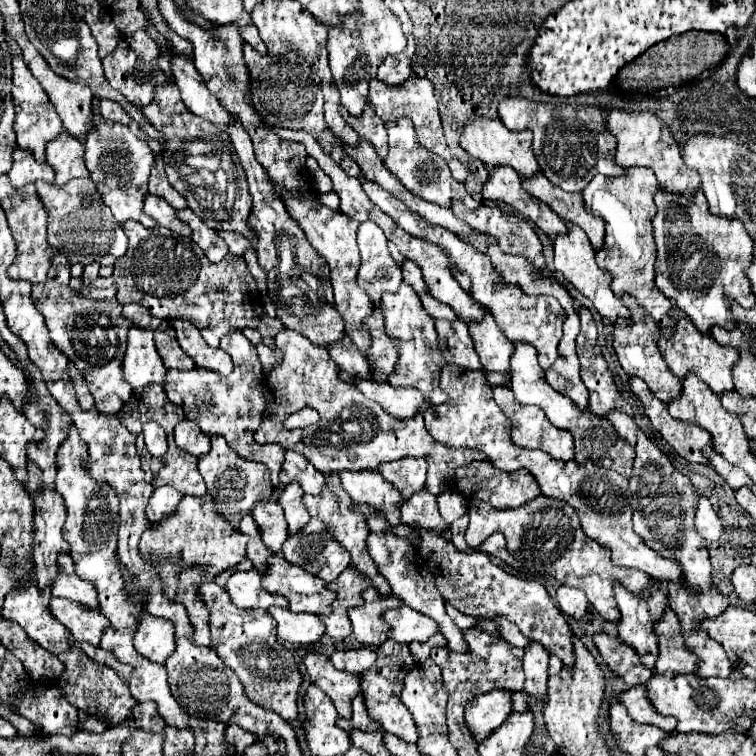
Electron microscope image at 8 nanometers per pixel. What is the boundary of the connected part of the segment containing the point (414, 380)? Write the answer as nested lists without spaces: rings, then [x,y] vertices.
[[[402,282],[400,290],[384,292],[380,310],[384,314],[384,330],[398,348],[398,362],[396,362],[394,372],[390,374],[388,382],[392,386],[414,386],[414,388],[422,390],[424,396],[430,402],[434,402],[434,406],[448,402],[448,396],[440,388],[440,370],[444,368],[446,360],[438,348],[434,320],[422,308],[422,302],[420,302],[420,296],[416,294],[416,290],[412,290],[412,286]]]

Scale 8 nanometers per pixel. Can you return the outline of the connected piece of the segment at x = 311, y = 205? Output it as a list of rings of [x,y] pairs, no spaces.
[[[284,190],[282,198],[284,198],[284,204],[288,206],[290,216],[300,224],[306,238],[314,246],[314,250],[326,260],[326,264],[330,268],[330,282],[334,288],[334,304],[344,320],[346,334],[354,340],[358,350],[364,356],[368,356],[368,346],[372,346],[372,336],[368,334],[368,330],[364,330],[364,318],[368,318],[368,314],[372,314],[372,300],[356,284],[356,272],[360,266],[357,244],[357,231],[360,222],[348,218],[346,214],[340,214],[338,210],[326,208],[324,204],[320,204],[320,200],[316,196],[312,198],[306,194],[296,194],[296,192]]]

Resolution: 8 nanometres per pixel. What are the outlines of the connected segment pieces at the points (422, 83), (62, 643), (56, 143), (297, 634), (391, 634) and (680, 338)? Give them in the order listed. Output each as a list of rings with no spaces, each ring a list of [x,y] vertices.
[[[412,76],[412,78],[408,78],[408,80],[402,84],[402,88],[398,90],[398,88],[390,88],[390,86],[386,86],[384,82],[380,82],[380,80],[374,78],[374,80],[370,82],[370,98],[372,98],[374,106],[376,106],[376,114],[380,114],[380,118],[384,118],[384,122],[388,122],[388,120],[392,120],[392,118],[398,118],[398,116],[410,118],[410,120],[414,122],[414,128],[416,128],[416,134],[418,134],[418,142],[420,142],[424,148],[432,150],[434,154],[442,156],[442,158],[448,162],[448,166],[450,166],[450,170],[452,170],[452,176],[456,176],[460,182],[466,180],[468,168],[466,168],[456,156],[450,154],[450,150],[448,150],[448,146],[446,146],[446,142],[444,142],[444,132],[442,132],[442,124],[440,124],[440,116],[438,116],[438,102],[436,102],[436,98],[434,98],[432,82],[428,82],[426,78]]]
[[[32,580],[30,586],[16,586],[16,590],[12,590],[6,600],[4,600],[4,606],[2,606],[2,618],[6,620],[12,620],[16,624],[20,624],[24,628],[24,632],[28,636],[32,636],[34,642],[38,642],[42,648],[46,648],[48,652],[52,654],[62,654],[62,652],[68,652],[70,646],[68,646],[68,636],[70,632],[64,628],[64,624],[60,624],[48,610],[48,602],[50,602],[52,594],[48,590],[40,590],[36,586],[36,582]]]
[[[60,134],[46,146],[46,162],[54,168],[54,186],[64,186],[72,178],[88,178],[88,168],[84,164],[84,144],[70,134]]]
[[[270,606],[268,612],[278,622],[276,636],[280,642],[310,644],[324,634],[324,622],[316,614],[294,614],[278,606]]]
[[[400,606],[396,610],[386,610],[384,620],[388,622],[388,638],[396,640],[400,644],[410,644],[410,642],[426,642],[434,632],[438,632],[436,622],[428,620],[420,612]]]
[[[674,308],[672,310],[672,318],[676,318],[676,326],[670,332],[674,336],[674,340],[658,340],[658,348],[662,352],[664,362],[668,364],[668,368],[682,380],[688,372],[696,374],[700,380],[704,380],[716,394],[722,394],[726,390],[734,390],[732,384],[732,366],[738,360],[738,352],[730,346],[720,346],[710,334],[700,334],[696,330],[696,326],[692,326],[692,320],[680,310]]]

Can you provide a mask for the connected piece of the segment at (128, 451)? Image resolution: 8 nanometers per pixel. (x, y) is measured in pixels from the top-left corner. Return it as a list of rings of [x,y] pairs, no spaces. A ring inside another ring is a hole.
[[[56,394],[54,396],[62,406],[64,410],[70,414],[70,418],[74,420],[74,426],[78,428],[78,434],[80,438],[84,440],[86,448],[88,448],[88,456],[82,460],[82,466],[88,470],[88,474],[96,480],[96,482],[106,482],[112,486],[112,490],[116,490],[118,498],[120,498],[120,530],[118,530],[118,556],[120,556],[120,562],[126,566],[128,574],[138,578],[138,584],[140,588],[146,592],[146,610],[150,614],[156,614],[160,618],[166,618],[174,624],[176,628],[176,636],[188,636],[192,638],[192,624],[188,620],[188,614],[184,610],[184,606],[180,606],[178,602],[170,602],[164,594],[162,594],[162,588],[160,588],[160,576],[156,574],[156,570],[152,570],[150,562],[146,558],[142,558],[138,554],[138,542],[140,542],[140,534],[150,526],[144,510],[146,510],[146,504],[150,500],[150,494],[152,494],[152,486],[144,480],[144,470],[140,468],[140,456],[136,454],[136,434],[128,432],[118,420],[116,416],[114,418],[108,418],[108,416],[102,416],[100,412],[96,410],[90,410],[90,412],[84,412],[80,406],[76,406],[76,396],[74,394]]]

